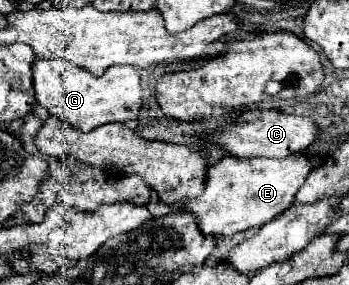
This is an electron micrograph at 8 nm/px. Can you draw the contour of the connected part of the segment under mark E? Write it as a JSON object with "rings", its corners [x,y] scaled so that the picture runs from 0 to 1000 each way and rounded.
{"rings":[[[845,537],[822,558],[633,551],[599,579],[582,677],[501,726],[553,747],[587,832],[656,832],[719,796],[748,796],[811,747],[811,733],[828,733],[891,593],[897,579],[874,537]]]}

